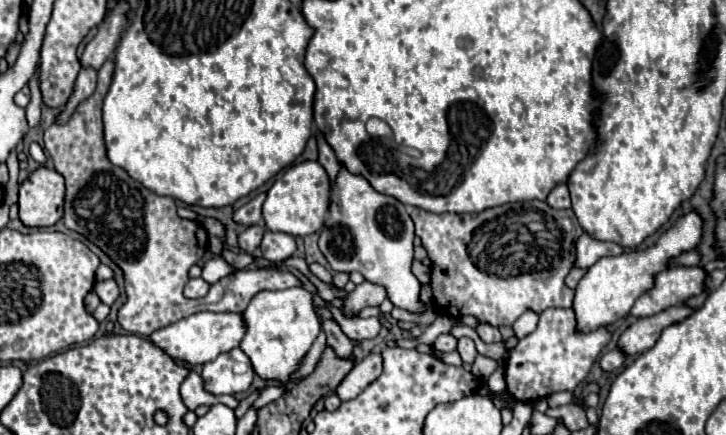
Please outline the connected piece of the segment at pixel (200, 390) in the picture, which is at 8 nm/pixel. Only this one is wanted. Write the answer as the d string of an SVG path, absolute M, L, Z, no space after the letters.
M191 372L185 378L185 382L181 384L181 398L183 398L183 402L185 402L185 406L189 410L195 410L201 404L211 406L211 404L223 403L227 404L229 408L237 408L239 406L239 400L235 396L213 396L209 392L205 392L203 378L199 374L195 374L195 372Z

